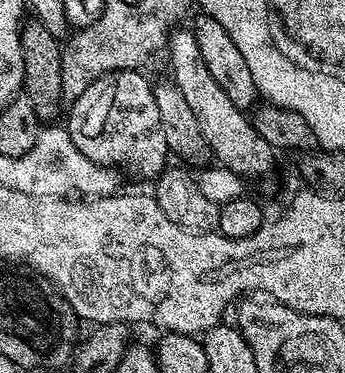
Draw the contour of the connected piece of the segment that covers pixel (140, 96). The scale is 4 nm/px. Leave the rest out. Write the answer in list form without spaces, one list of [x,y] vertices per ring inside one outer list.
[[[139,69],[114,71],[93,81],[70,104],[71,116],[65,120],[65,126],[73,145],[89,161],[151,181],[168,166],[169,152],[161,129],[161,113],[157,113],[157,101],[153,97],[153,83],[143,73]]]

